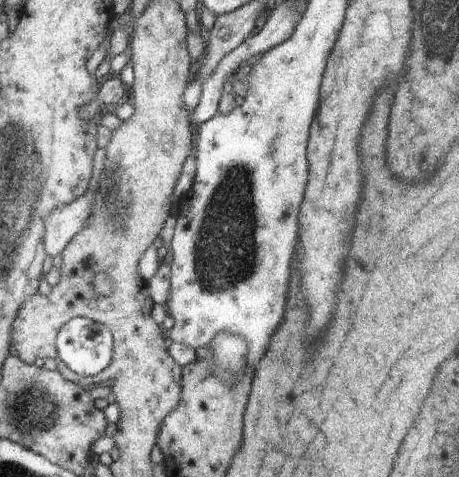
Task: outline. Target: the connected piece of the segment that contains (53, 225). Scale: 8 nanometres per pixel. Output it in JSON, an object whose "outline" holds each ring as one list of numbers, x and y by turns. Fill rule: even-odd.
{"outline":[[102,149,95,151,93,173,91,173,85,194,62,207,55,207,55,210,51,211,46,219,43,219,43,225,45,225,43,246,47,256,57,257,85,226,91,213,91,203,95,197,95,189,100,183,105,161,106,151]]}

